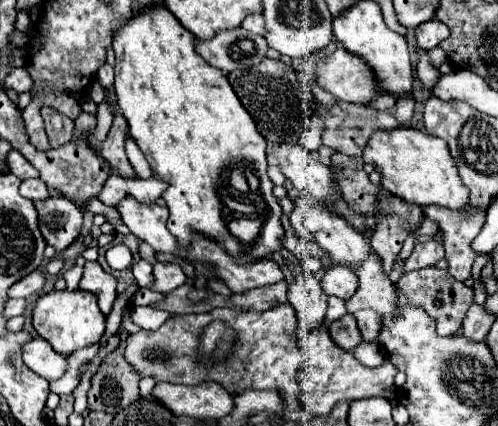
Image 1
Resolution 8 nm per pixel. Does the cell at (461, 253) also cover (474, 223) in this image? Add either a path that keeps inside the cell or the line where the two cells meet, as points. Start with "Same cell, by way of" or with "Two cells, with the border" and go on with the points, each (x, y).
Same cell, by way of (465, 256), (465, 248)

